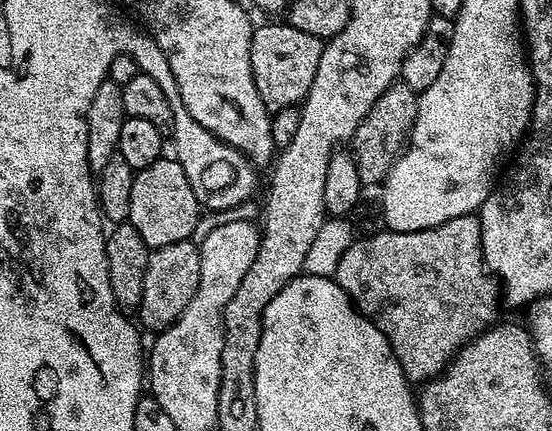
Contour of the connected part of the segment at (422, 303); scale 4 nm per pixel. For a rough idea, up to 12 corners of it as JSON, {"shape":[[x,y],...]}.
{"shape":[[481,220],[354,238],[335,278],[410,384],[494,326]]}

